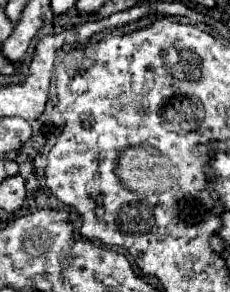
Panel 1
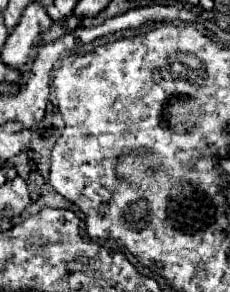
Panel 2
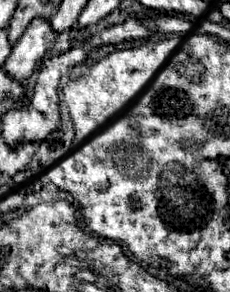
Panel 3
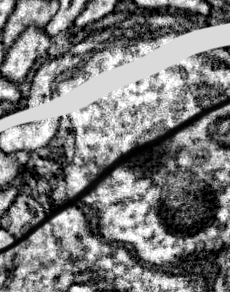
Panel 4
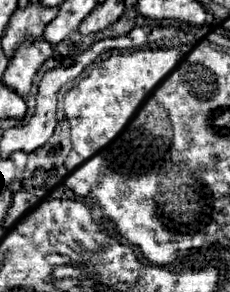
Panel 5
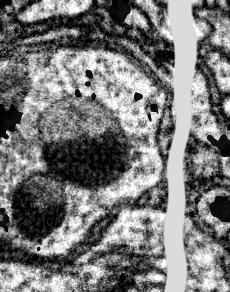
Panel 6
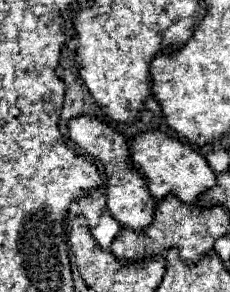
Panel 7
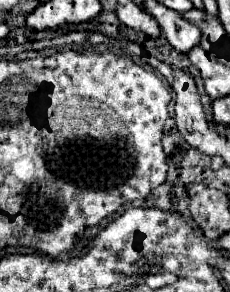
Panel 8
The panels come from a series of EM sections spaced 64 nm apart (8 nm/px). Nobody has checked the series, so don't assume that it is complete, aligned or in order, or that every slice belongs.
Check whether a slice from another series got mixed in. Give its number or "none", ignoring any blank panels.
7

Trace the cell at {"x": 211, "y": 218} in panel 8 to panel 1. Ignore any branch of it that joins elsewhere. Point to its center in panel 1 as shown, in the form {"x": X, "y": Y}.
{"x": 11, "y": 194}

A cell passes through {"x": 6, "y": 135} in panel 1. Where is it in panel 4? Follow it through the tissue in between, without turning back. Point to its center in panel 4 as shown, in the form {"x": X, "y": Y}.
{"x": 3, "y": 169}

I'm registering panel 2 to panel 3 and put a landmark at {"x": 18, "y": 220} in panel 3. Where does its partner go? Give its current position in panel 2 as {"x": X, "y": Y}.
{"x": 25, "y": 228}

